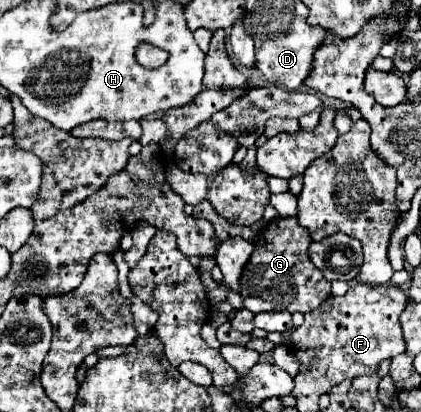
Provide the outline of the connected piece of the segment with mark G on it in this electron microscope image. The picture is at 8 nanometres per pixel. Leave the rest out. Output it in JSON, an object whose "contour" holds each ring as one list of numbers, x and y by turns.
{"contour":[[276,218,264,230,260,230,254,240,254,254,250,256,250,262,246,262,240,278,240,296,244,300,244,308,254,314,270,310,306,314,318,308,330,296,330,282,310,262,310,244,312,238,308,230,302,228,296,218]]}

